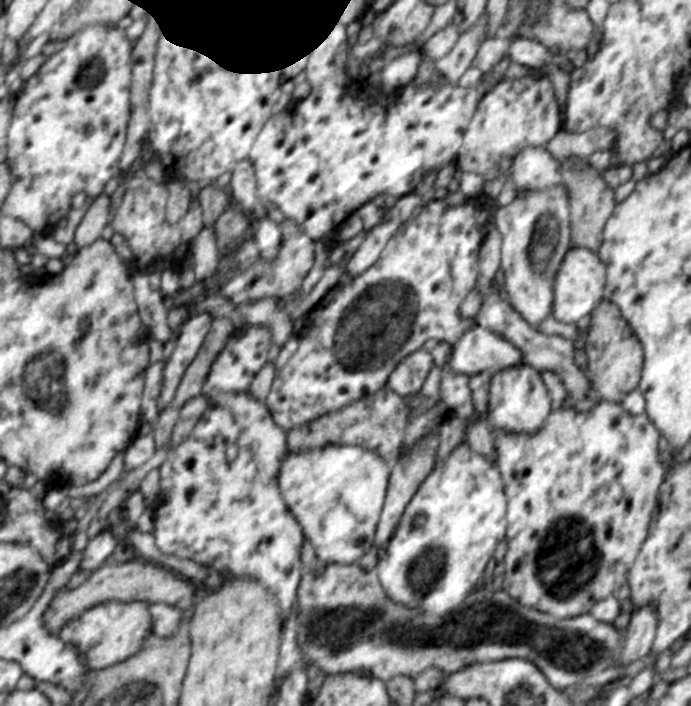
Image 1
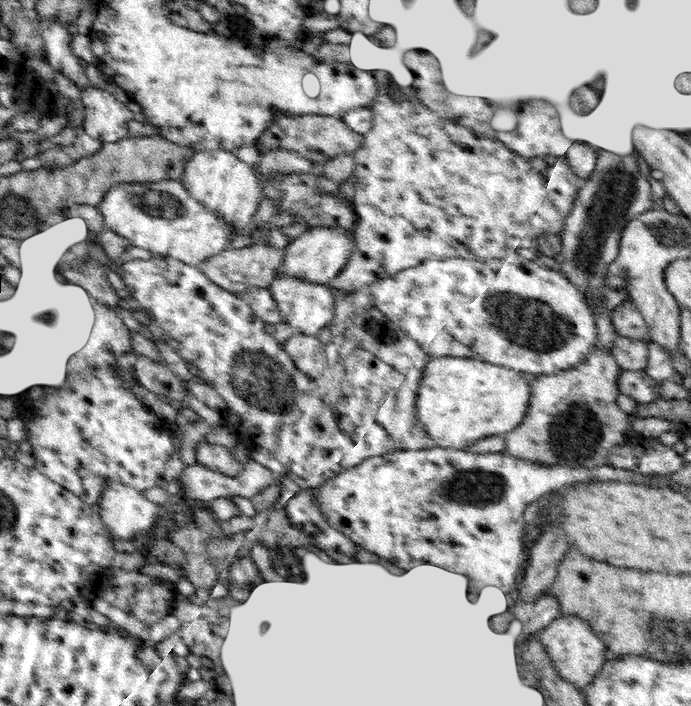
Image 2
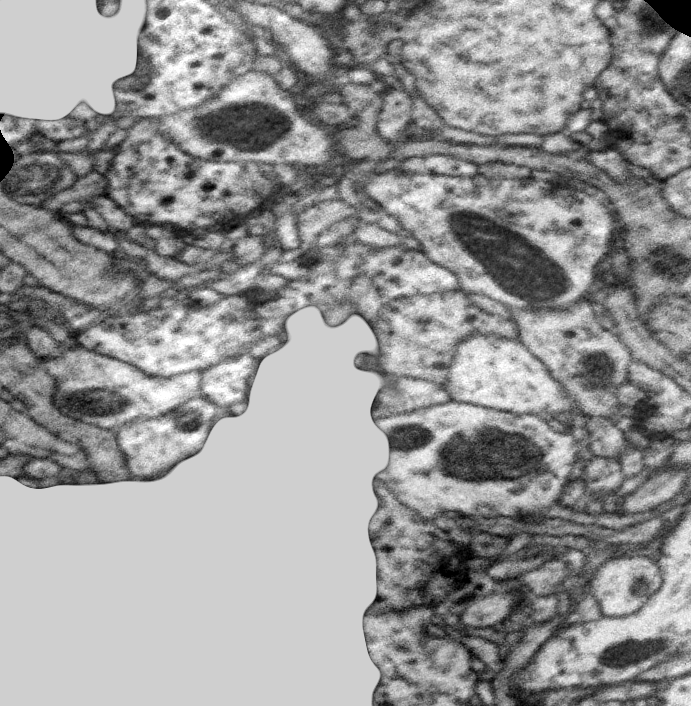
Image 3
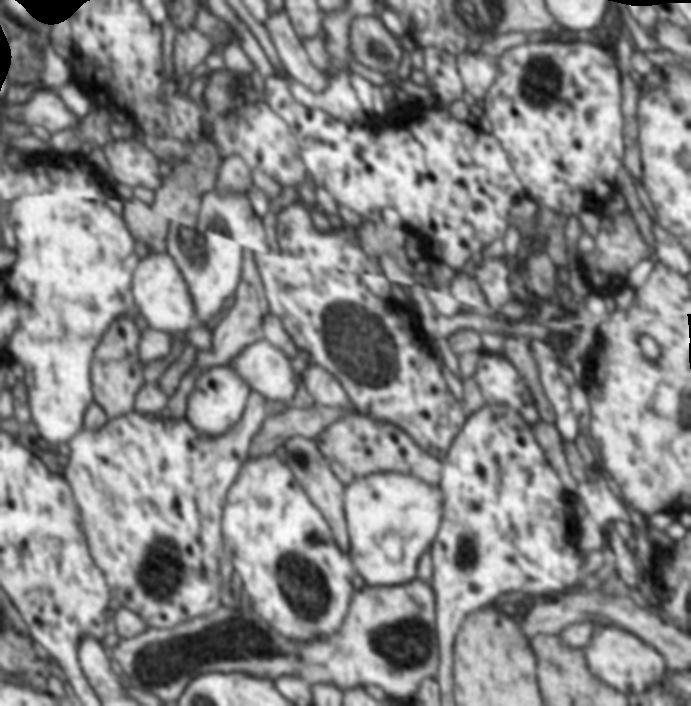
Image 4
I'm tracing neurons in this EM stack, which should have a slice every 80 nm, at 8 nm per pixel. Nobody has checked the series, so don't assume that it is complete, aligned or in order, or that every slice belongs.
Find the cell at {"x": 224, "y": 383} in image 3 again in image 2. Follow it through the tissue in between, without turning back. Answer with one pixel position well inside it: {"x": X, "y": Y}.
{"x": 235, "y": 270}

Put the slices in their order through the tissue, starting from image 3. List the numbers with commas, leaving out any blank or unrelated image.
3, 2, 4, 1

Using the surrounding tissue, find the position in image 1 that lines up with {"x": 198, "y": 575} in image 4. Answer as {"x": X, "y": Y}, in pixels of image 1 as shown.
{"x": 531, "y": 561}

